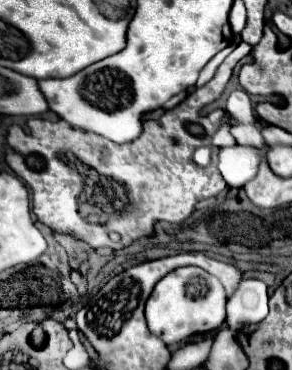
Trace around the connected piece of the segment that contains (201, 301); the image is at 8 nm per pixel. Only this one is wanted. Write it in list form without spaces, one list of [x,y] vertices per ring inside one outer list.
[[[181,267],[167,273],[153,289],[147,299],[145,315],[147,325],[153,335],[165,341],[165,345],[181,343],[191,335],[209,333],[223,325],[225,321],[225,289],[221,281],[201,267]]]

